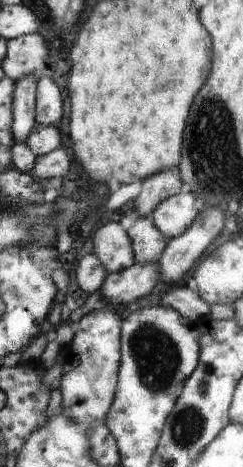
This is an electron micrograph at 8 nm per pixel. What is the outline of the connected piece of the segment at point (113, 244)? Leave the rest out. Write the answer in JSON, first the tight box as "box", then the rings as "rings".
{"box":[93,222,136,274],"rings":[[[107,222],[98,227],[93,232],[93,241],[93,253],[108,274],[125,271],[136,262],[132,239],[119,222]]]}

